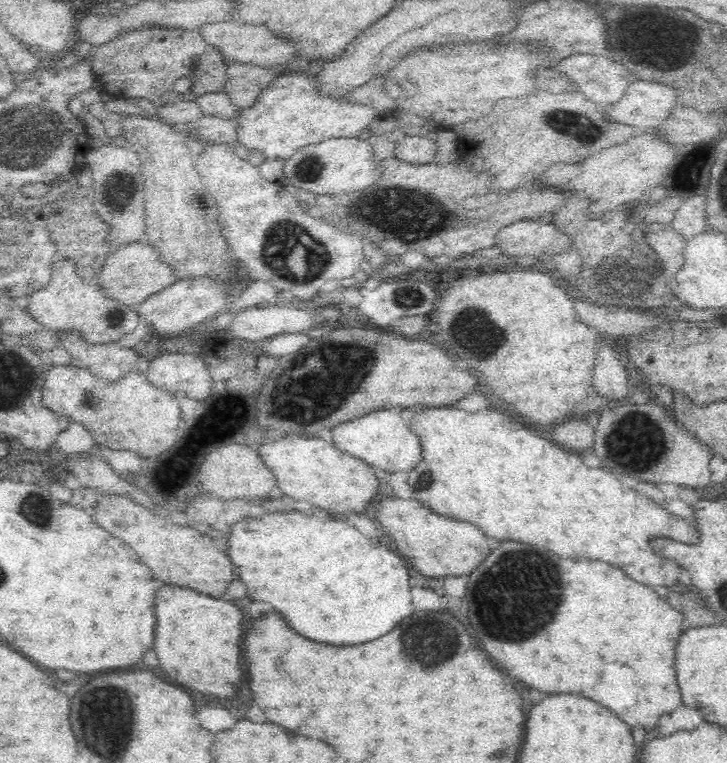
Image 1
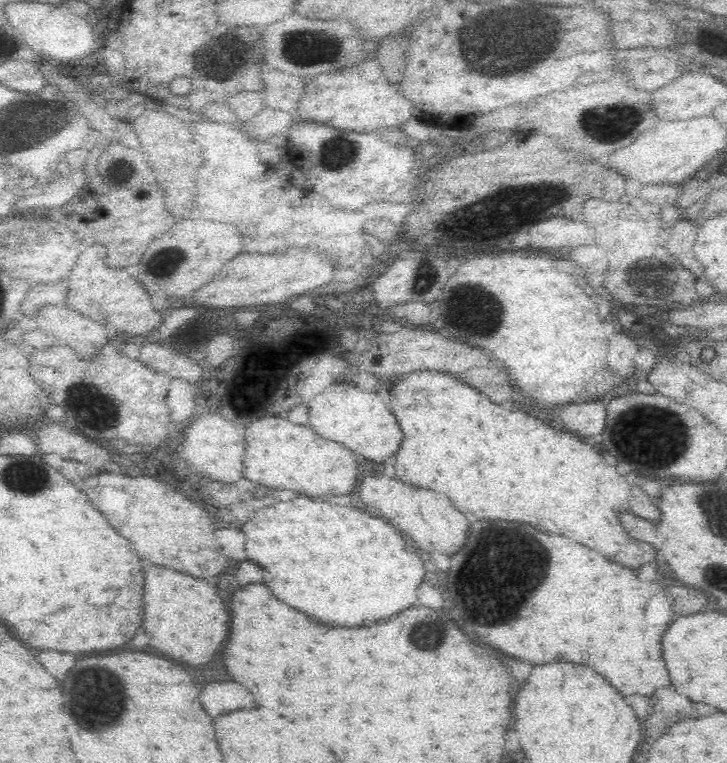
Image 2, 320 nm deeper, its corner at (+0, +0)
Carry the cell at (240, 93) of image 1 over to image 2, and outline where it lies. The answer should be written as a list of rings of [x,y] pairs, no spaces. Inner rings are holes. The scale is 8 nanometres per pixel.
[[[268,70],[268,74],[262,72],[262,80],[266,84],[264,106],[286,112],[298,108],[302,96],[304,96],[304,82],[298,76],[288,78],[288,74]],[[280,76],[284,76],[284,78],[280,78]]]

